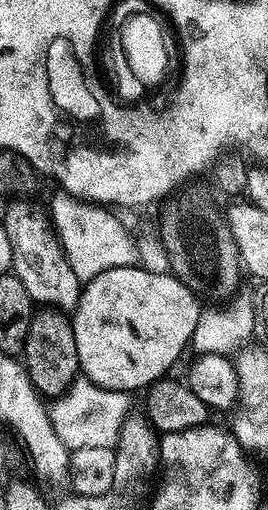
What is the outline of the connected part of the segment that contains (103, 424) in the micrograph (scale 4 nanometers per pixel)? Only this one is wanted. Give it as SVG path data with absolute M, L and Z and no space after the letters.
M77 378L68 388L51 401L48 417L54 426L54 434L69 450L82 446L106 446L115 448L124 419L130 415L127 392L111 392L87 378Z

